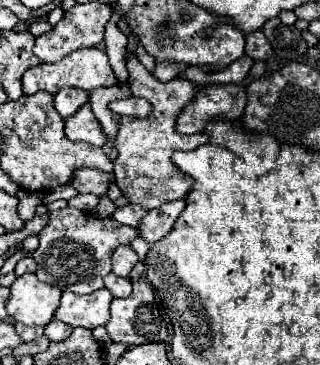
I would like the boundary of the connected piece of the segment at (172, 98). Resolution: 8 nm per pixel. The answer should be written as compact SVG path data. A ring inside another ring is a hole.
M126 49L126 69L130 73L128 83L132 87L132 95L144 97L152 103L152 115L148 119L134 119L134 117L122 117L120 131L116 137L116 149L118 157L114 161L114 177L120 187L120 191L128 197L130 203L138 203L146 209L156 209L166 201L182 199L192 189L192 177L184 175L172 163L174 151L194 151L196 147L208 143L208 135L180 135L176 131L176 119L180 111L196 99L198 87L184 79L172 79L168 83L158 81L152 73L146 71L146 67L140 63L138 55Z

